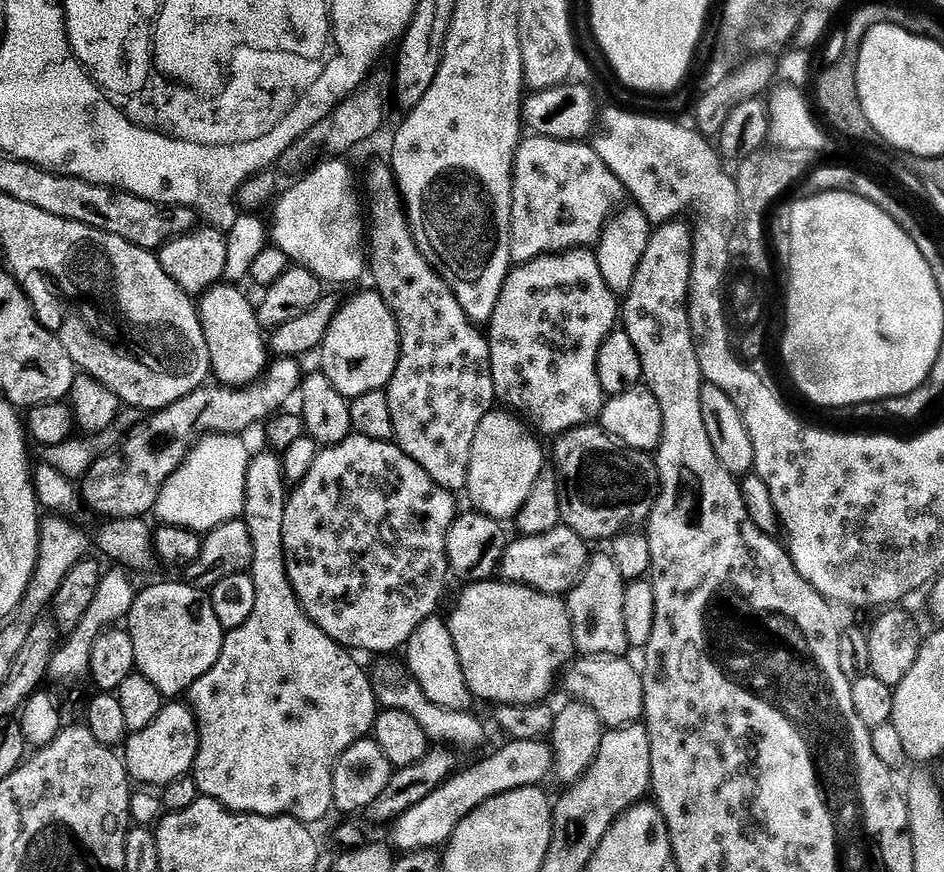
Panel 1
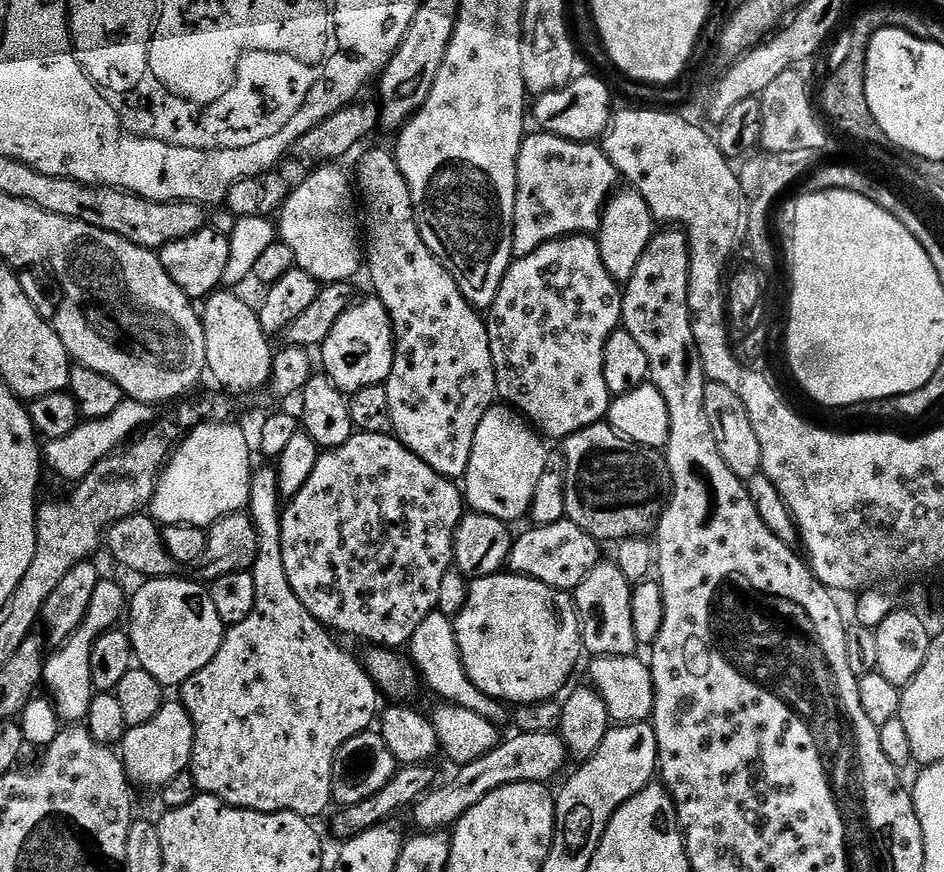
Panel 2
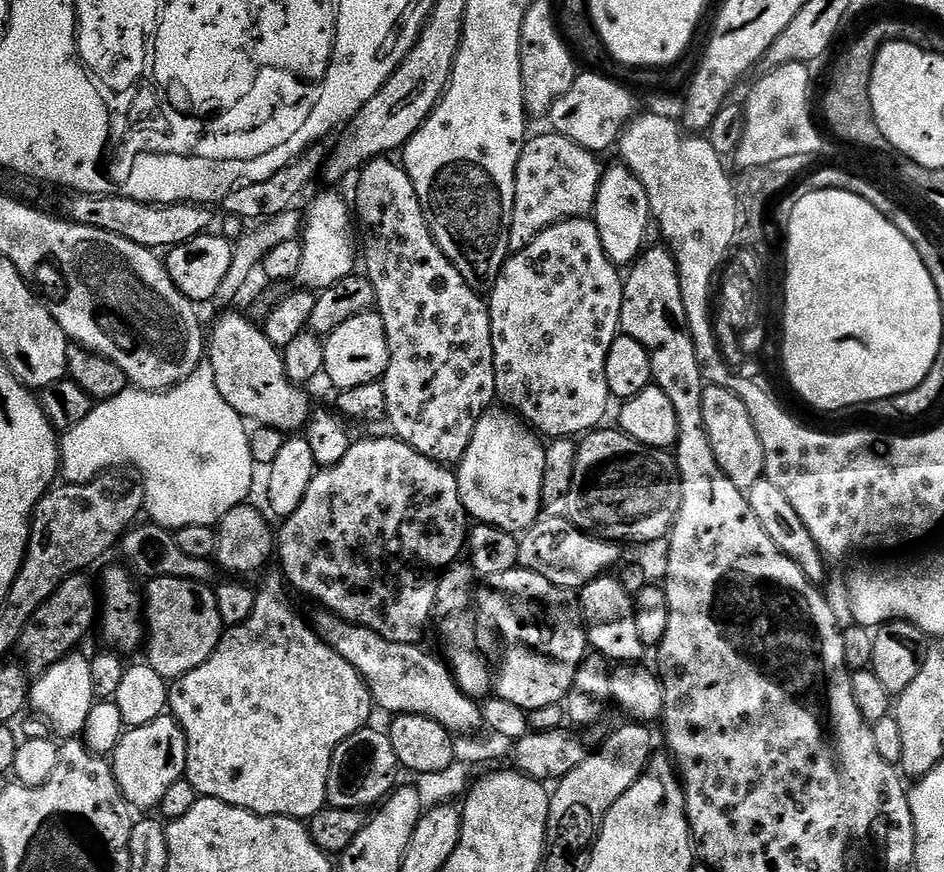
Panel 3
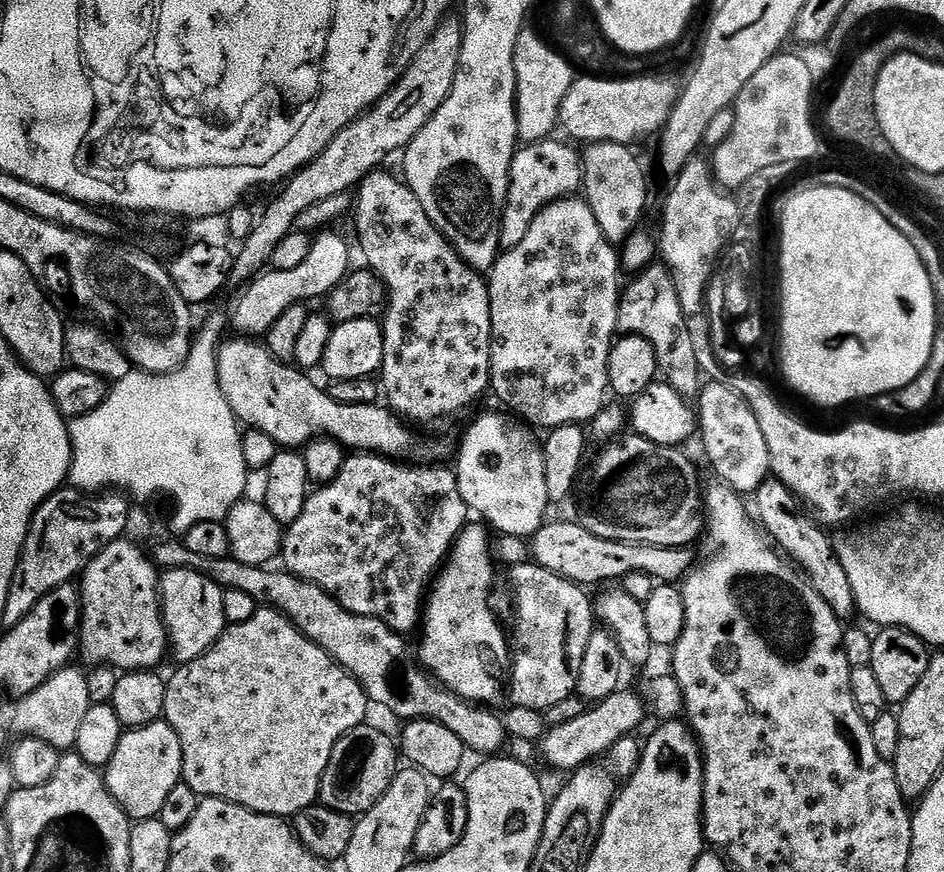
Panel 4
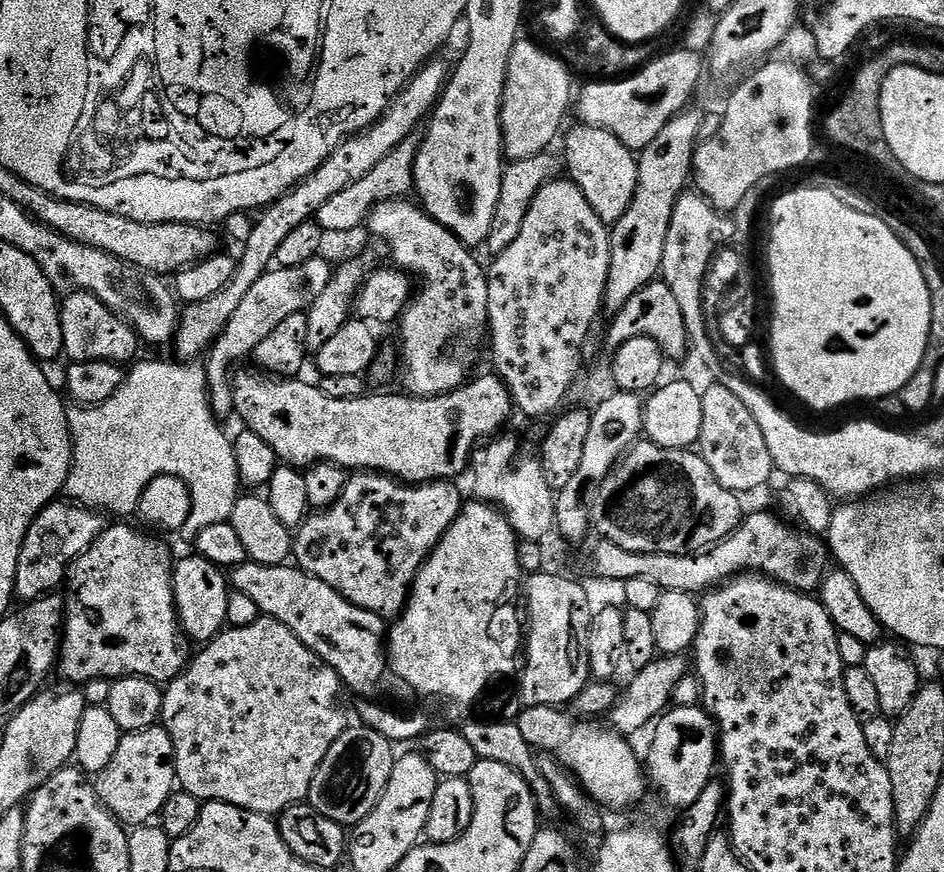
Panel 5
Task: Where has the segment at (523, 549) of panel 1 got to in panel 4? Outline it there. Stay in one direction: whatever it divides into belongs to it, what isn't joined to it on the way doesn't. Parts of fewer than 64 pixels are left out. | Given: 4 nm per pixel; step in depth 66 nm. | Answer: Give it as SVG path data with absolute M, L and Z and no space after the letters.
M556 520L545 522L530 539L531 559L538 566L542 566L547 572L555 576L566 578L570 582L581 586L588 584L608 584L611 580L623 581L624 577L635 572L645 572L654 582L680 582L692 571L694 559L688 548L663 548L662 546L650 546L649 544L627 544L617 540L607 540L601 536L595 536L589 532L583 523L571 524L568 520Z

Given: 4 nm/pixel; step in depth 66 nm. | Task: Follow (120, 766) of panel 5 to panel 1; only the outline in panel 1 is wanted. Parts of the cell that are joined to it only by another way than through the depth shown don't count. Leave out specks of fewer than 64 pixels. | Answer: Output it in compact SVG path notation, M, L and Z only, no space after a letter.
M184 702L165 703L158 718L154 718L146 730L138 730L127 737L122 759L133 781L144 780L163 786L193 771L200 745L200 723L192 708L187 703L180 703Z

